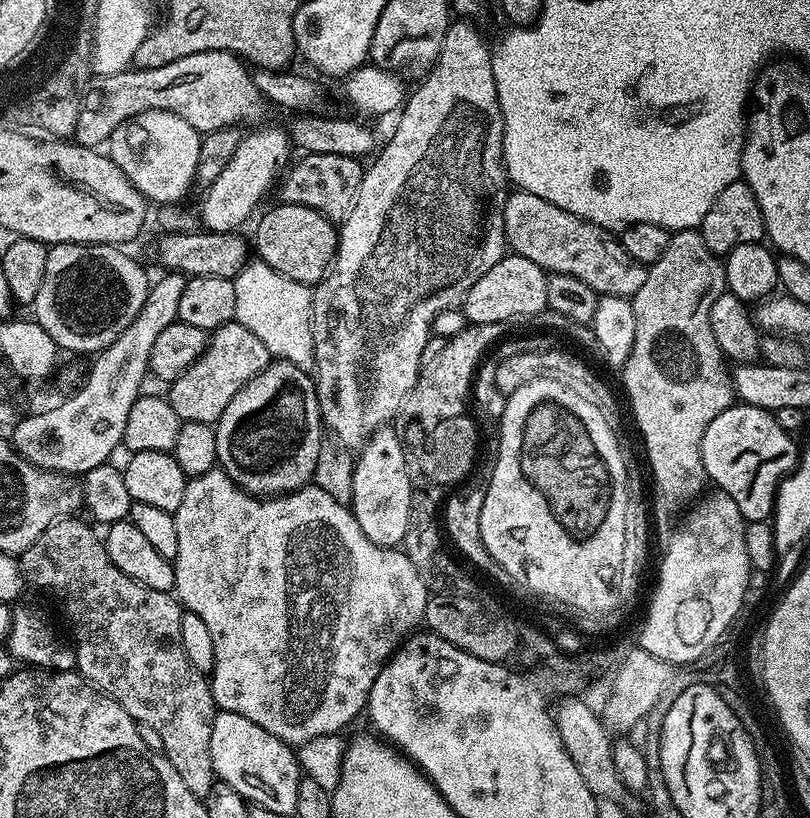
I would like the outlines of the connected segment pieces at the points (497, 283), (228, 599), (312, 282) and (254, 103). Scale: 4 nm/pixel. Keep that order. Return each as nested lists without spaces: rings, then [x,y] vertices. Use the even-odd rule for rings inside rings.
[[[505,254],[505,256],[486,270],[462,301],[462,311],[468,324],[504,324],[519,316],[536,316],[548,308],[546,286],[548,276],[530,258]]]
[[[219,466],[189,479],[186,494],[182,494],[182,506],[178,506],[174,515],[178,526],[174,595],[187,611],[198,614],[198,618],[202,618],[202,622],[206,622],[206,627],[210,629],[210,639],[214,641],[214,666],[210,673],[210,683],[217,709],[242,714],[242,718],[250,718],[250,722],[256,722],[258,726],[262,726],[262,730],[274,734],[274,738],[293,746],[305,744],[314,738],[343,733],[343,728],[359,712],[361,715],[365,711],[374,678],[378,678],[385,664],[392,659],[392,653],[421,627],[424,619],[430,593],[418,570],[414,570],[408,555],[402,550],[379,548],[377,544],[370,542],[370,538],[362,534],[362,526],[358,526],[351,507],[330,498],[326,490],[305,486],[282,496],[251,496],[238,487]]]
[[[276,202],[276,205],[261,218],[257,219],[256,224],[256,244],[254,240],[254,252],[259,260],[266,262],[268,268],[280,272],[286,278],[290,278],[293,284],[301,286],[315,286],[320,283],[328,271],[328,265],[332,263],[336,253],[336,237],[338,228],[327,216],[323,216],[318,210],[310,210],[310,206],[301,204],[286,204]]]
[[[203,52],[186,54],[186,58],[178,58],[178,62],[169,62],[167,66],[133,67],[118,74],[96,76],[80,101],[75,143],[83,148],[103,145],[122,122],[146,110],[178,114],[201,134],[260,120],[266,101],[258,86],[254,86],[252,72],[244,67],[241,57],[231,52]]]

